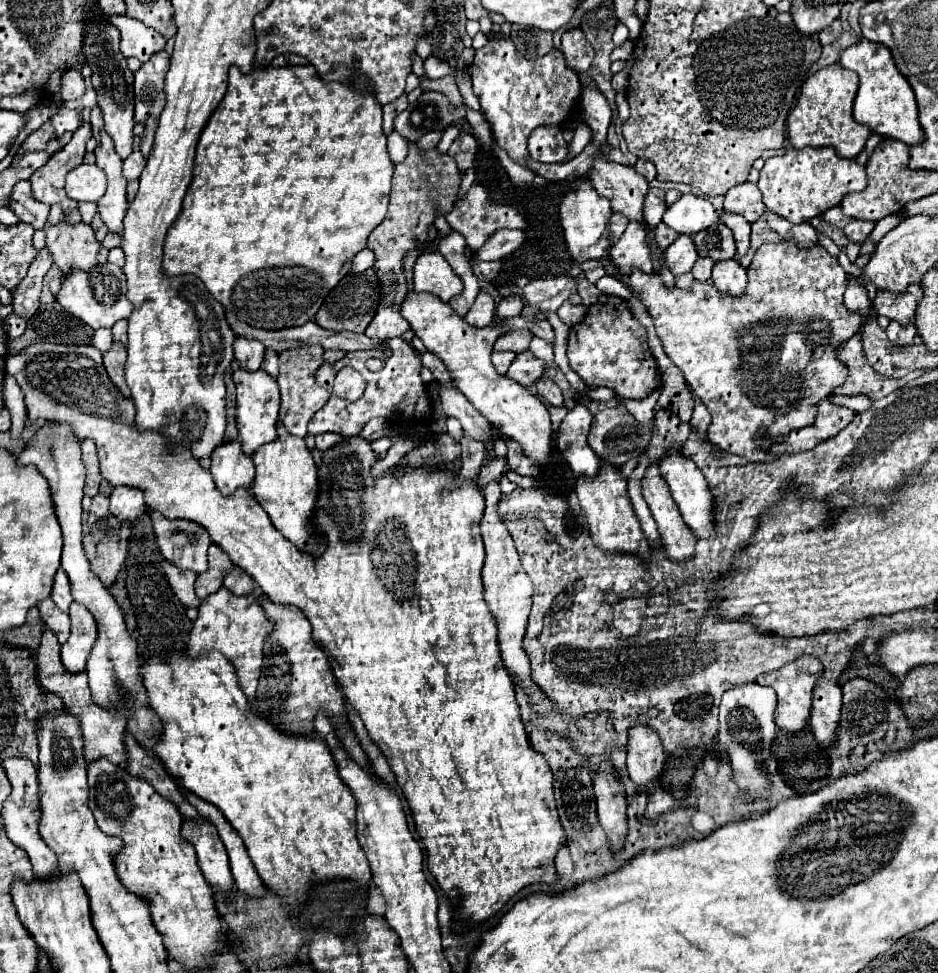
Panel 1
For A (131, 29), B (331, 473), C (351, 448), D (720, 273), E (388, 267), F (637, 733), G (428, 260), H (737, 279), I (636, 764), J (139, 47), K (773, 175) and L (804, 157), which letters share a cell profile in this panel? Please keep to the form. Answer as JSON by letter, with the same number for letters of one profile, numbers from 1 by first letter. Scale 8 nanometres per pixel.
{"A":1,"B":2,"C":2,"D":3,"E":4,"F":5,"G":6,"H":3,"I":5,"J":1,"K":7,"L":7}

